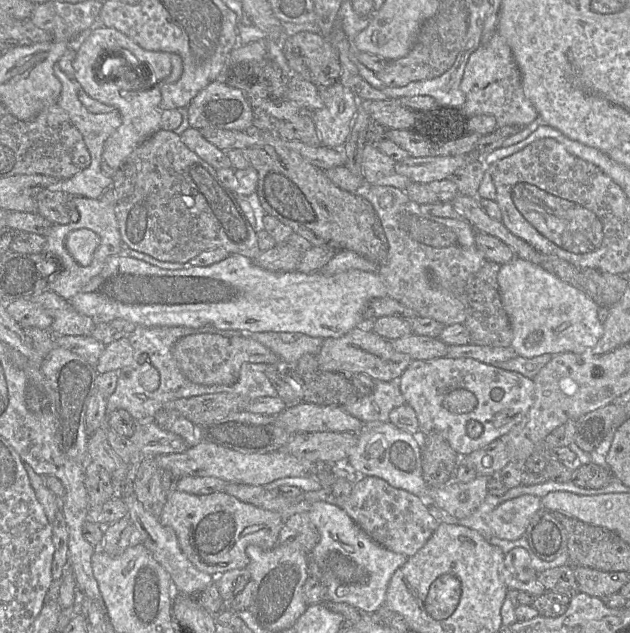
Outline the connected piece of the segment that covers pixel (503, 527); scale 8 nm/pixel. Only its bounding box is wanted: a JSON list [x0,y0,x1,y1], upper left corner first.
[486,495,541,540]

